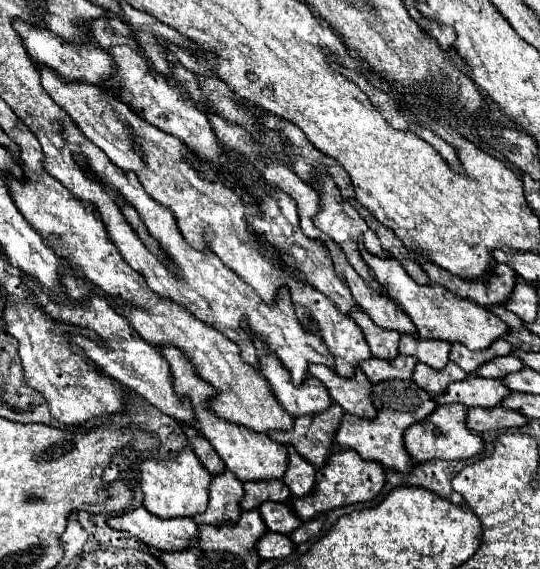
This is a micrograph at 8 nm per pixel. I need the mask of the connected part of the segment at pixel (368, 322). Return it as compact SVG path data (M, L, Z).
M353 310L351 314L353 314L351 318L361 326L373 356L377 356L377 358L397 358L397 354L399 354L397 346L399 346L401 334L379 328L363 310Z

